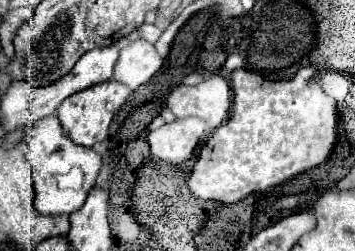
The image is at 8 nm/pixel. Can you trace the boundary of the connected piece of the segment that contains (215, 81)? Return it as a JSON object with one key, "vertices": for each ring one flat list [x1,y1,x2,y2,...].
{"vertices":[[211,76,197,86,179,84,171,90,165,104,177,118,197,116,209,124,209,128,217,128,227,120,231,106,231,88,225,78]]}

